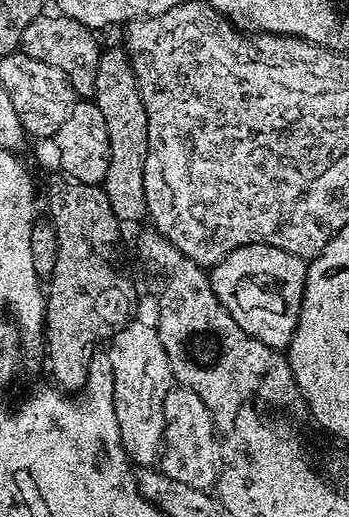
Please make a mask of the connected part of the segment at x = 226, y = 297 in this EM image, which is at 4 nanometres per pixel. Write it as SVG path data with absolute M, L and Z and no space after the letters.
M254 243L230 251L220 263L210 268L209 278L213 293L221 301L223 308L245 329L247 335L252 335L266 347L285 349L291 344L293 333L297 329L297 321L301 313L301 301L307 278L307 263L293 253L285 253L285 249L277 249L273 245Z

